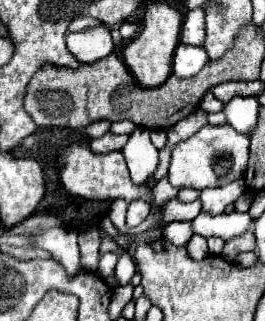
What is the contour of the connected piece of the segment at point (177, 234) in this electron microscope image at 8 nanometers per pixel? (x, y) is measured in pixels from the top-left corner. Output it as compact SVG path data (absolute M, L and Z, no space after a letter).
M171 222L163 228L163 236L177 244L177 246L183 246L189 242L189 238L193 236L193 230L191 230L191 224L189 222Z

